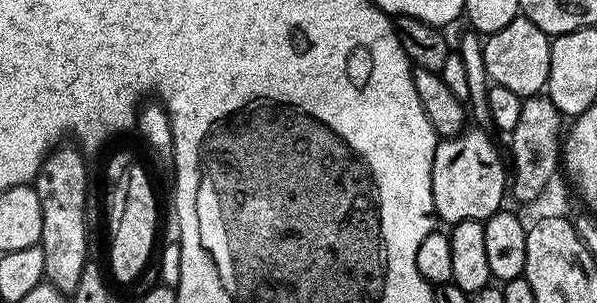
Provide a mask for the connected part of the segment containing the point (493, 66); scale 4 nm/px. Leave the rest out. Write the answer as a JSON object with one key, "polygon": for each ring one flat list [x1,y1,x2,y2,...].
{"polygon":[[525,17,513,19,495,34,486,35,483,43,485,72,494,85,517,92,519,98,534,98,549,80,551,38,533,20]]}

